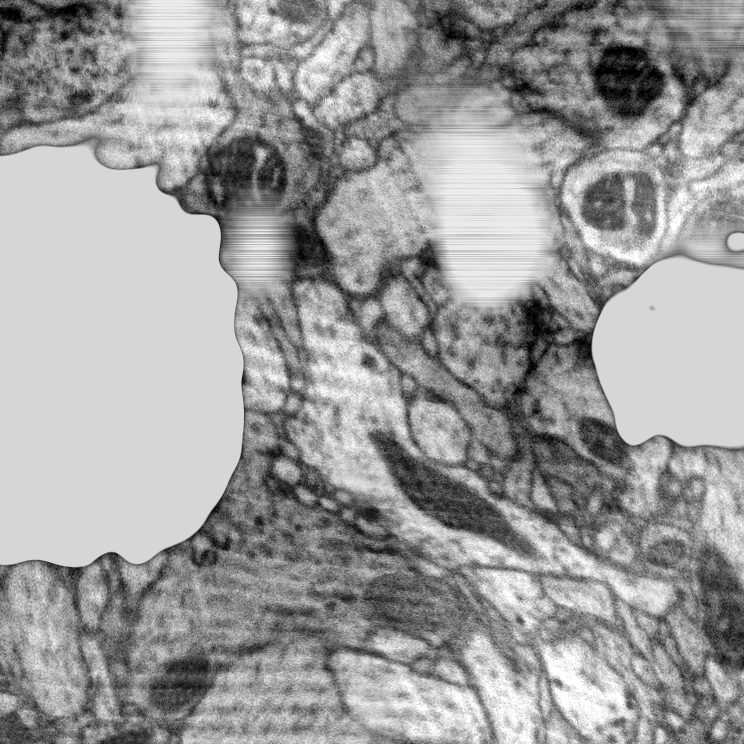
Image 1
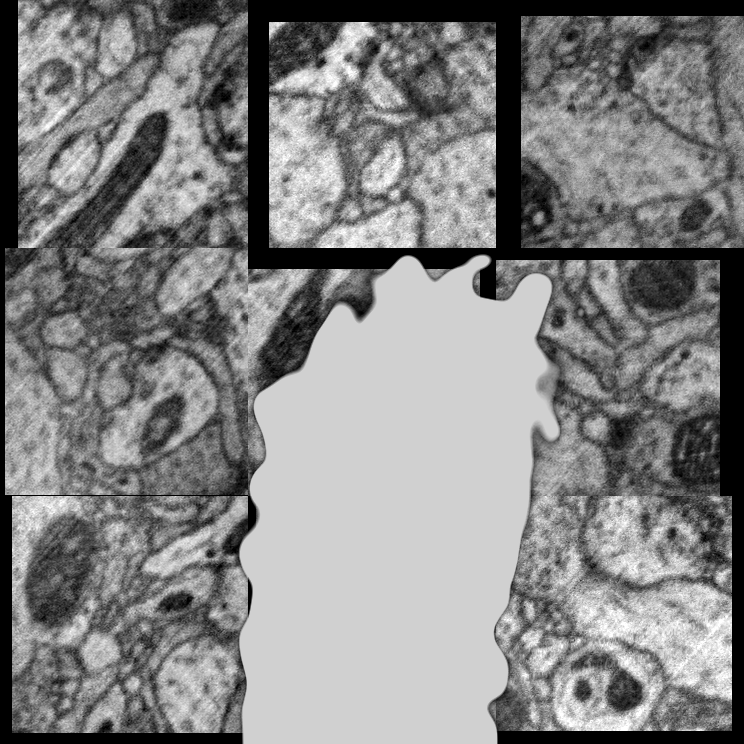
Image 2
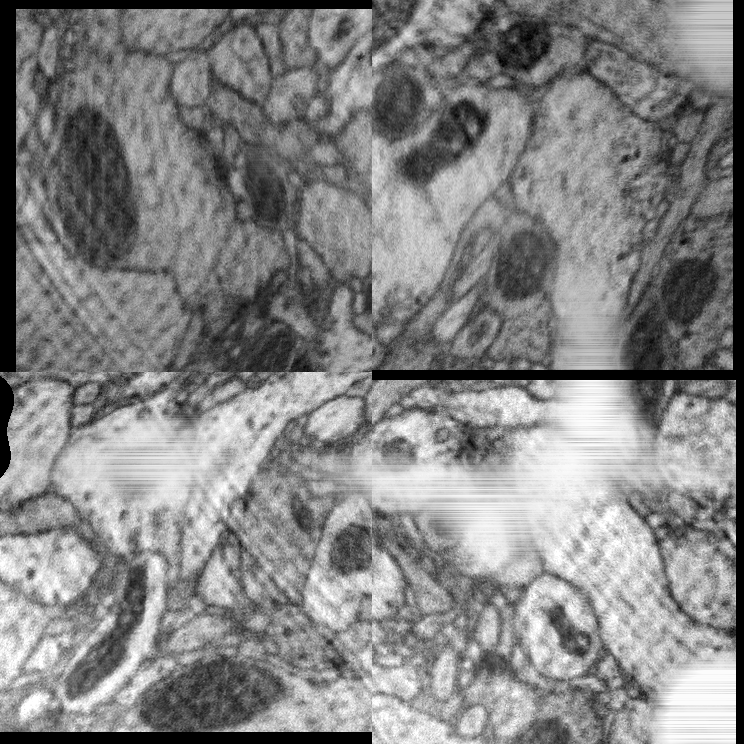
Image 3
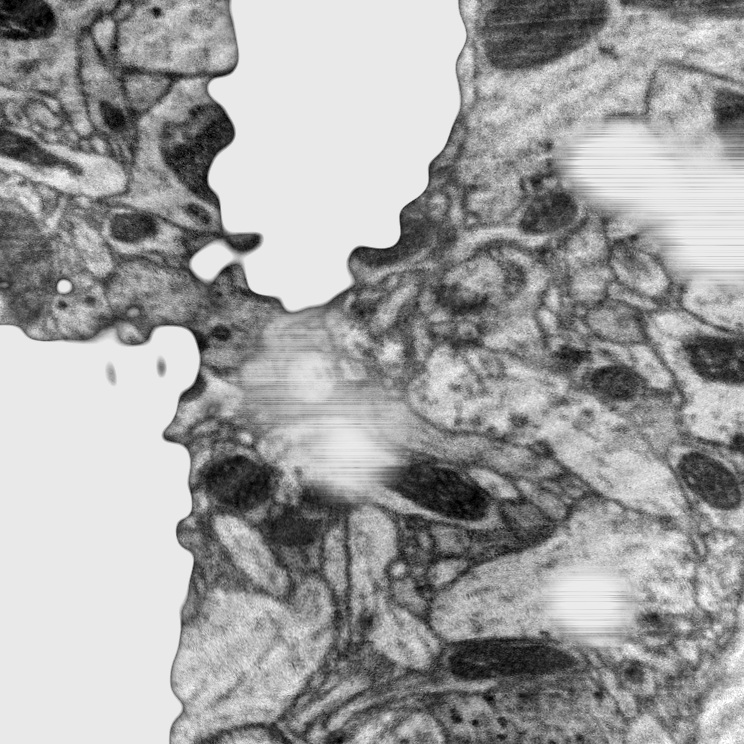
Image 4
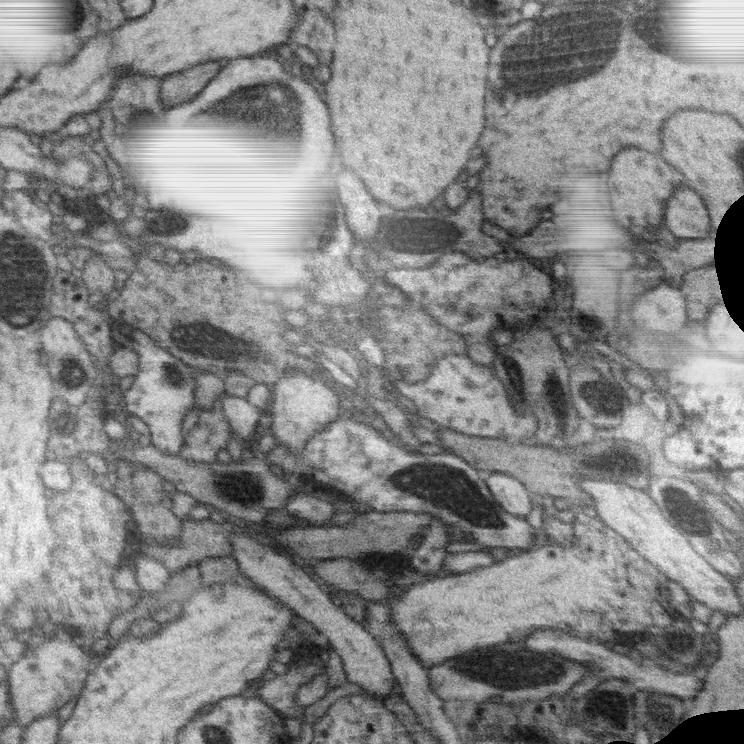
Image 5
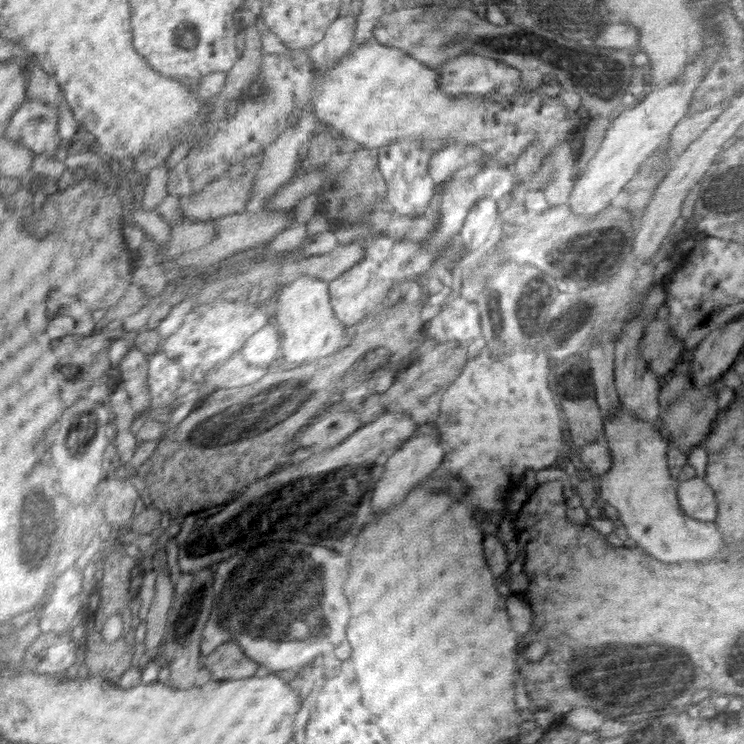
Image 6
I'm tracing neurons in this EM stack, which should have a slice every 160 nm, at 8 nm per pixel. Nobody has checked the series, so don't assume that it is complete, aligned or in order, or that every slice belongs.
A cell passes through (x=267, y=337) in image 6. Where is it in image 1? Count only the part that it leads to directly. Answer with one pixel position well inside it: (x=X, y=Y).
(x=570, y=391)

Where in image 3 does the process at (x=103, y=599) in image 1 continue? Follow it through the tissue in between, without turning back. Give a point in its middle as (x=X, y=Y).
(x=191, y=81)

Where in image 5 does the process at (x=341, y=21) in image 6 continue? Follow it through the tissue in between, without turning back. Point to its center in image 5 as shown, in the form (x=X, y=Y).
(x=363, y=664)

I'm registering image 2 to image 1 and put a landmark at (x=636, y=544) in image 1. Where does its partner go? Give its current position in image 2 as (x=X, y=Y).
(x=141, y=531)

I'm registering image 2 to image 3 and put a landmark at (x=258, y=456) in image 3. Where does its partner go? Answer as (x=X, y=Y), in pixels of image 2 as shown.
(x=39, y=236)

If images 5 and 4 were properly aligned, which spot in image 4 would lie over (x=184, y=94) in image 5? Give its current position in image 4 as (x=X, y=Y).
(x=149, y=107)

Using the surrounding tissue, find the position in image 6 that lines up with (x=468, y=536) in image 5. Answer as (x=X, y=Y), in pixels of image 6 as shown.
(x=431, y=191)

